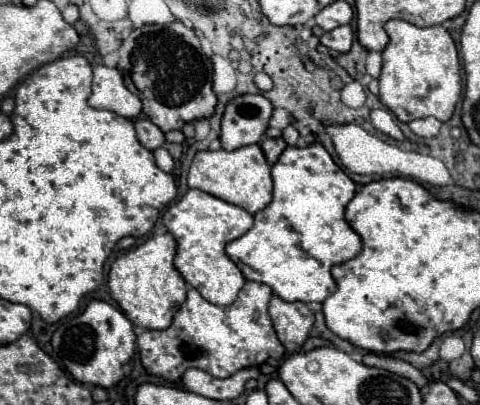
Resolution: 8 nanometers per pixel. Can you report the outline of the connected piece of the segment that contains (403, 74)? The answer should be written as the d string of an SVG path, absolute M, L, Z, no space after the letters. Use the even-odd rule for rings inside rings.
M402 19L384 25L390 43L382 51L384 67L380 73L380 101L404 123L422 117L448 121L462 98L462 77L458 49L442 25L416 27Z

